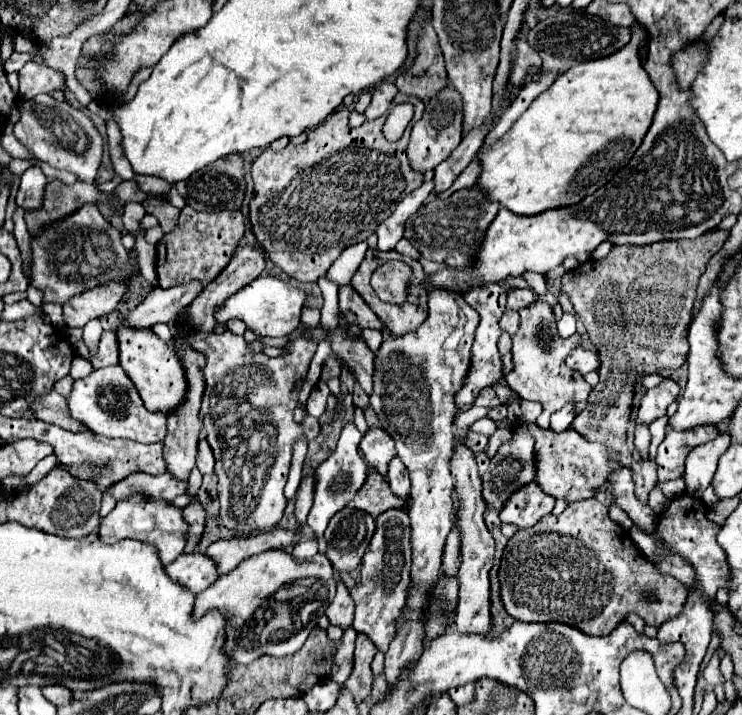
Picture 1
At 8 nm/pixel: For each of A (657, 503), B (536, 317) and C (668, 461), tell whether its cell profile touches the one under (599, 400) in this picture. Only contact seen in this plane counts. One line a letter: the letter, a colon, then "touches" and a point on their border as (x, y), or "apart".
A: touches (649, 494)
B: touches (586, 402)
C: touches (656, 469)

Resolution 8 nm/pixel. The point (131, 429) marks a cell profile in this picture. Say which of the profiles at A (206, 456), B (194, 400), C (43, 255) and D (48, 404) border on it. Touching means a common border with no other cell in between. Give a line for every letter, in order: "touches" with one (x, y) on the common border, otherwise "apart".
A: apart
B: touches (166, 428)
C: apart
D: touches (74, 417)

